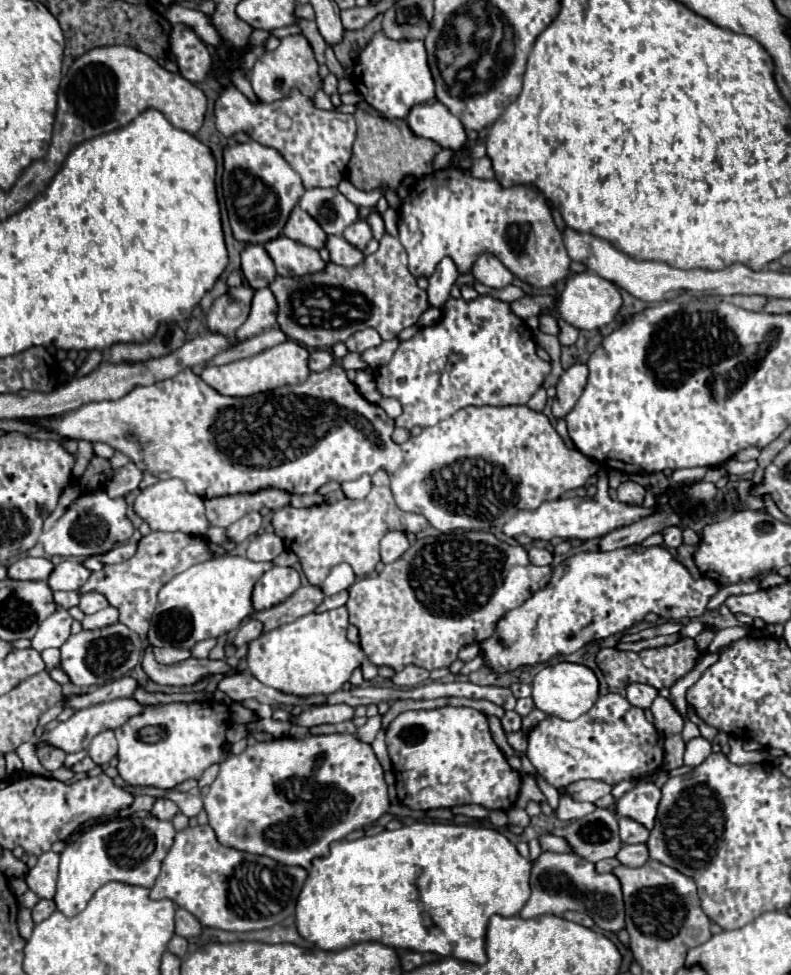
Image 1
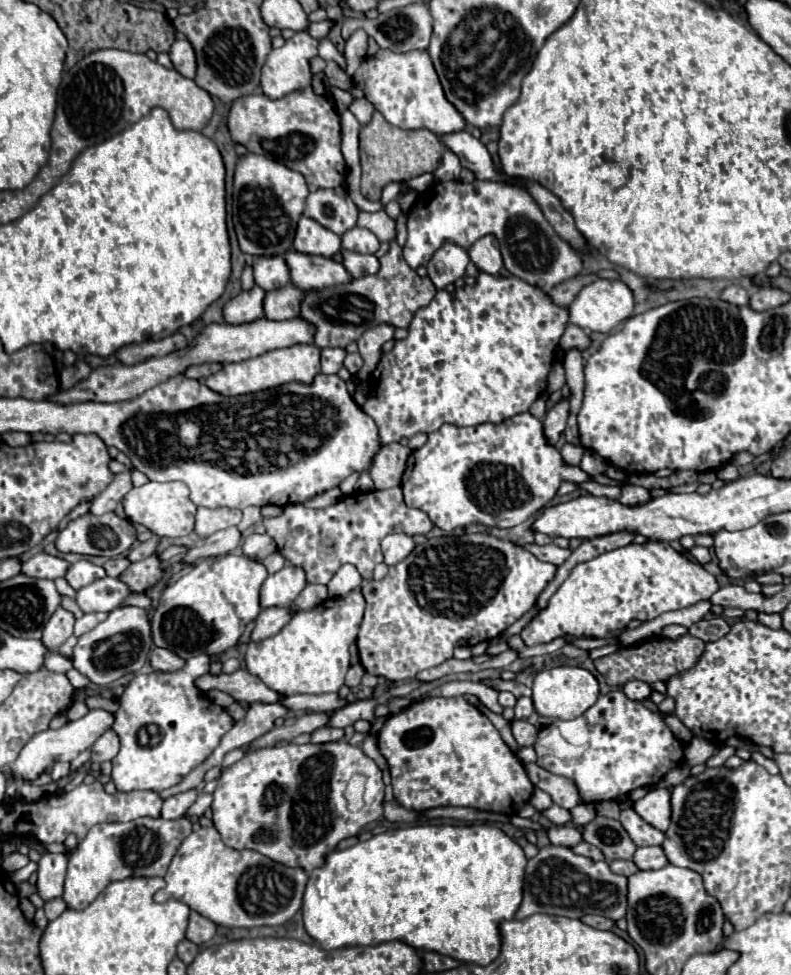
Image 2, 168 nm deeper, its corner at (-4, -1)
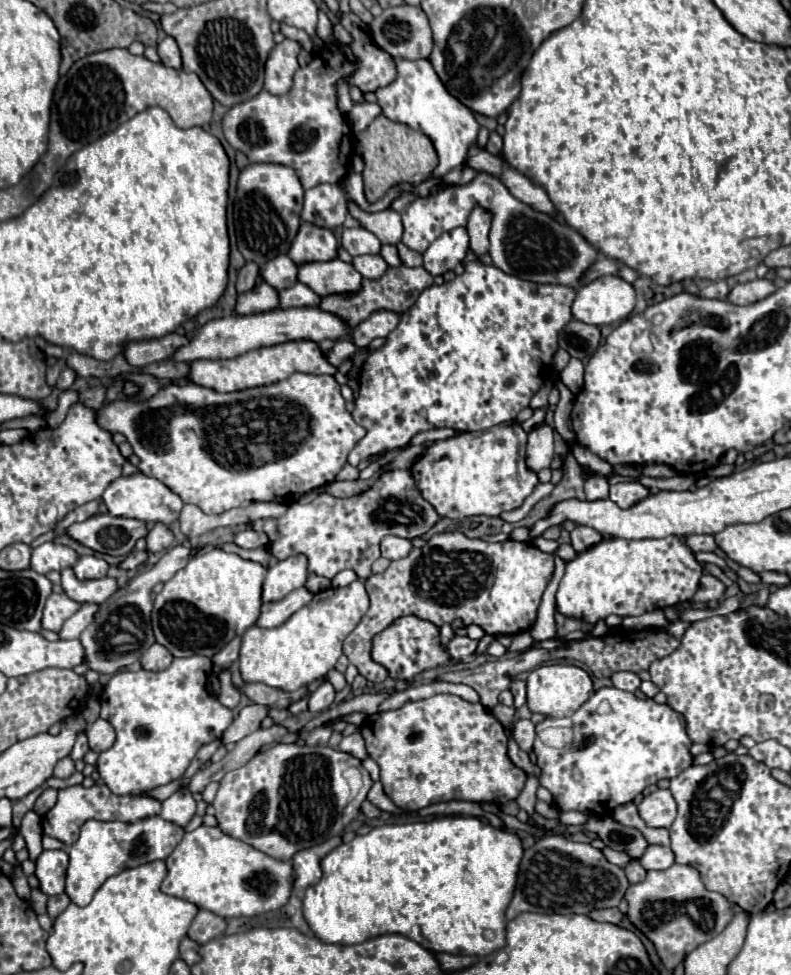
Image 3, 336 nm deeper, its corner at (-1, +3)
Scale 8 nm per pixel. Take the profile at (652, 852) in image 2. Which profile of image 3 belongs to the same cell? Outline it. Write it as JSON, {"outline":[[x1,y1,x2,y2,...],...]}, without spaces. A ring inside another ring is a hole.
{"outline":[[648,845,646,853,638,861,644,869,668,869,674,863,674,853,664,845]]}

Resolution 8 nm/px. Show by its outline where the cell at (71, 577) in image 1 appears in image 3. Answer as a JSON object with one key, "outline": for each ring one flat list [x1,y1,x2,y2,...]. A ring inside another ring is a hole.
{"outline":[[84,555,84,557,78,557,78,563,72,567,72,571,78,579,100,579,100,577,106,577,108,563,98,557]]}

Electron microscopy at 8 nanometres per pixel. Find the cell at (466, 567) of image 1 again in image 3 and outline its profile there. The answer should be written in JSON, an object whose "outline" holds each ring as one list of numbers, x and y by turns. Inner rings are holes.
{"outline":[[460,531,434,535,424,547,412,549,404,559,390,561,384,573,370,575,364,581,370,609,346,637,344,655,368,681,382,683,390,673,370,657,370,649,374,635,382,633,382,629,386,629,390,621,398,621,398,617,414,615,438,627,446,623,452,625,460,619,466,627,478,625,490,635,526,631,536,619,536,609,552,573,554,555,540,551,532,543,518,543,512,539,490,543,484,539,470,539]]}

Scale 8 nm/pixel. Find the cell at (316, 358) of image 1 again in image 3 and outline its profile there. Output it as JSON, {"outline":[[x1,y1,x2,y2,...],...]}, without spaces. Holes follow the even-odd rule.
{"outline":[[336,341,336,343,334,343,334,347,328,351,326,359,328,359,328,363,330,363,330,365,338,367,344,359,352,357,352,355,354,355,354,351,356,351,356,345,354,345,352,341]]}

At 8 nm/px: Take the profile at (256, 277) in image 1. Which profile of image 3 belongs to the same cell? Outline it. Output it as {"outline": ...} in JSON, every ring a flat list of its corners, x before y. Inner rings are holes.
{"outline":[[278,255,260,267,260,277,276,291,294,285,298,281,296,273,298,265,294,265,294,261,288,255]]}

